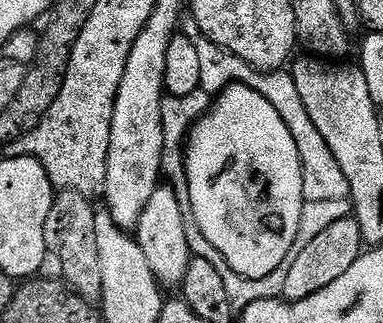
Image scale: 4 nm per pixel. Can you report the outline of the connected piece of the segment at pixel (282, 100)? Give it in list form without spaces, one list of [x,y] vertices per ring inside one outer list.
[[[191,20],[183,23],[182,32],[198,48],[202,80],[200,89],[190,92],[190,96],[181,98],[168,96],[164,99],[164,168],[162,174],[167,185],[171,186],[173,192],[178,196],[184,215],[188,216],[192,213],[186,165],[188,135],[191,134],[193,125],[212,109],[213,96],[218,96],[233,82],[240,82],[243,86],[254,88],[256,92],[266,96],[266,100],[270,100],[270,104],[274,104],[278,116],[282,116],[286,128],[290,128],[290,136],[294,136],[294,144],[298,144],[298,156],[304,177],[305,204],[302,208],[302,220],[298,224],[296,250],[306,248],[306,244],[312,243],[323,230],[330,228],[330,224],[349,217],[352,214],[352,204],[348,199],[350,180],[346,180],[346,175],[342,172],[338,160],[334,160],[334,152],[330,152],[330,144],[326,144],[322,132],[318,132],[318,128],[314,128],[314,120],[310,120],[310,112],[306,112],[306,104],[302,104],[298,84],[294,84],[291,73],[284,68],[267,72],[255,70],[253,66],[246,64],[241,58],[231,54],[229,50],[224,50],[218,44],[211,42]]]

